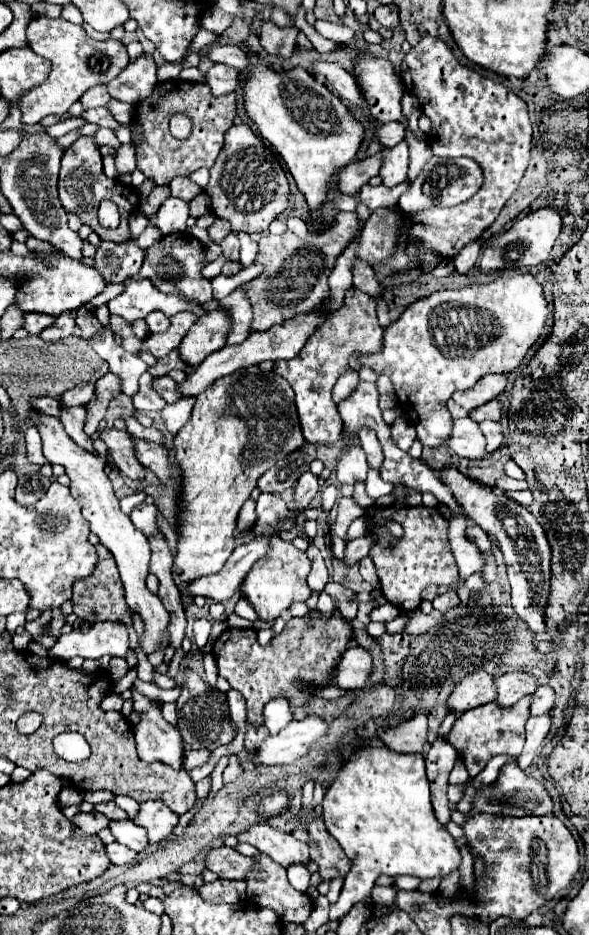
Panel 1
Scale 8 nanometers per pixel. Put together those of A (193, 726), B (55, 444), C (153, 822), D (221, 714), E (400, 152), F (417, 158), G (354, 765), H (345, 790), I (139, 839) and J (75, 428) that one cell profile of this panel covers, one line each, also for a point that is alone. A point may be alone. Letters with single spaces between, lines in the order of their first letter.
A D
B
C
E
F
G H
I
J

